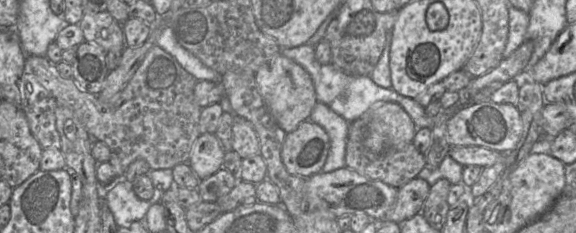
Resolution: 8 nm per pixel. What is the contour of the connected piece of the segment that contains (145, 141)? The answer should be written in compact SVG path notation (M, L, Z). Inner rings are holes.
M158 45L153 46L145 55L139 68L115 102L102 102L94 94L82 90L73 78L63 78L47 57L26 56L25 72L31 72L38 81L53 95L57 105L69 108L81 121L94 140L105 143L111 152L109 163L116 176L123 177L126 170L137 159L144 159L151 170L173 169L180 163L188 163L191 150L200 133L200 107L194 99L197 79L187 72L171 54Z

